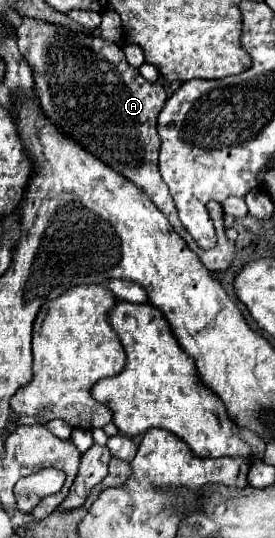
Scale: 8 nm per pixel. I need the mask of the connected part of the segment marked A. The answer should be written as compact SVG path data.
M22 21L18 27L18 49L32 69L40 107L44 115L48 115L50 123L66 139L76 141L88 153L96 155L102 163L140 187L154 201L154 205L168 215L174 231L186 241L186 245L202 259L208 269L226 271L236 257L236 241L230 241L224 233L222 207L216 201L208 201L208 213L214 221L218 245L210 251L204 251L194 243L178 219L174 199L158 171L160 139L156 133L156 117L168 97L162 81L148 83L140 71L126 61L118 43L102 37L92 37L86 31L72 31L70 27L50 25L44 21Z

